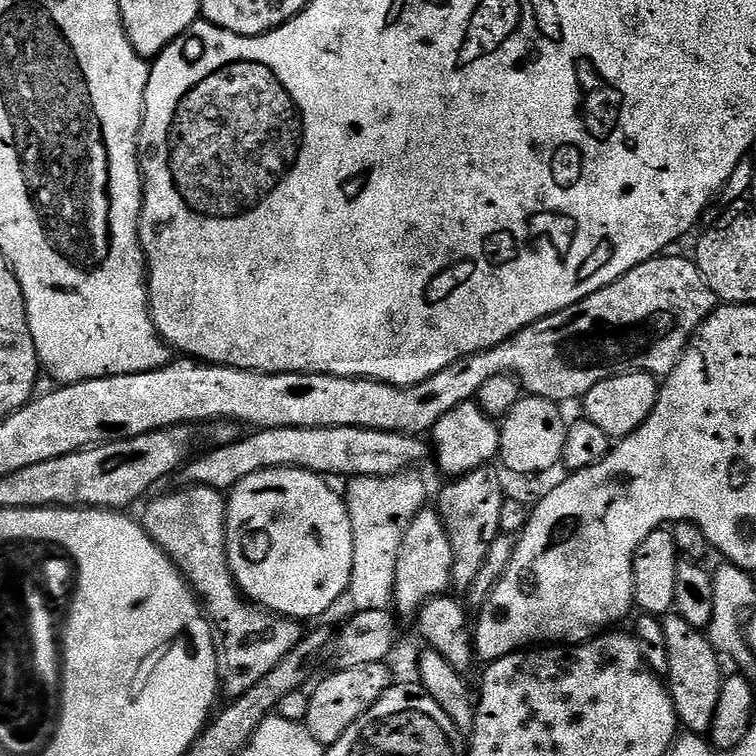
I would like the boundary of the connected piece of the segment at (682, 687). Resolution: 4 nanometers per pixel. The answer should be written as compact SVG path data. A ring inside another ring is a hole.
M669 614L663 617L662 623L670 658L666 687L676 708L677 721L689 732L711 733L714 714L718 710L718 694L724 685L724 676L720 672L721 657L712 647L707 635L680 615Z

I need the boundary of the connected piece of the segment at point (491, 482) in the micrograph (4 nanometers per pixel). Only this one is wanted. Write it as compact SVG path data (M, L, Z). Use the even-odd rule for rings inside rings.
M485 466L465 476L449 479L448 485L440 492L438 511L446 526L446 534L450 538L454 554L453 589L467 590L472 585L478 570L482 570L482 562L486 562L486 554L490 554L490 546L501 535L500 519L506 493L504 484L494 469L495 467Z

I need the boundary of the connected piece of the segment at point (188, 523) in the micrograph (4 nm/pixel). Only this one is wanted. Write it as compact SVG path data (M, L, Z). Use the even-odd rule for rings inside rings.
M199 486L181 487L181 492L168 492L157 500L149 499L144 508L142 525L148 536L165 554L176 564L176 568L187 580L187 584L199 597L199 601L206 613L208 620L218 637L219 667L222 669L222 692L228 698L235 698L246 694L246 690L254 687L259 680L266 678L294 646L305 636L306 632L301 621L291 620L289 616L278 616L269 612L267 608L253 604L247 599L240 587L236 585L236 579L232 577L232 568L228 565L228 509L226 507L225 493L216 488L202 488Z

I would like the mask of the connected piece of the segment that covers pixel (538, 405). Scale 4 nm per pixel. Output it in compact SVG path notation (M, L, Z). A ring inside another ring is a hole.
M525 395L506 414L500 424L499 463L504 463L520 476L532 476L535 472L548 472L557 467L566 446L569 421L560 413L559 403L544 400L541 396Z

